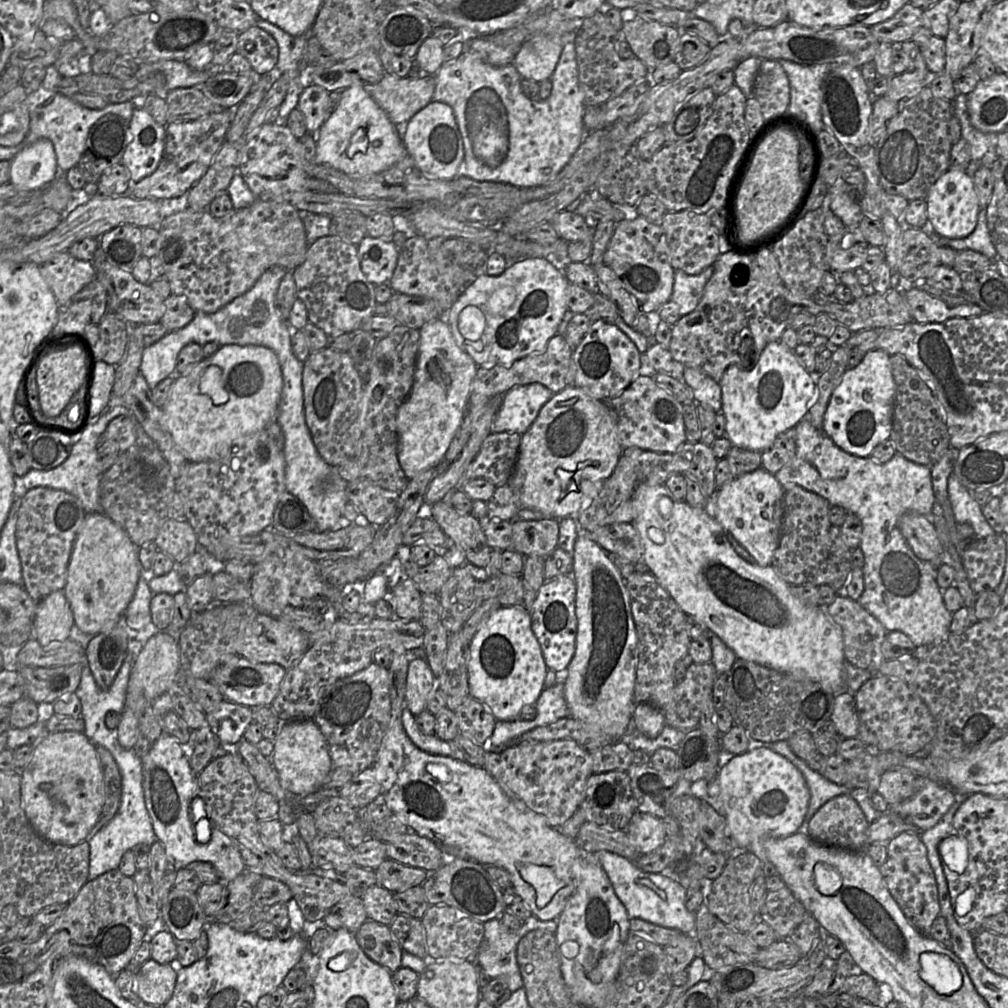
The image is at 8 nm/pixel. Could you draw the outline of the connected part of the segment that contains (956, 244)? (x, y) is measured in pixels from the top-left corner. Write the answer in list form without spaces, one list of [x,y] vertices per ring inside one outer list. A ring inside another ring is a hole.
[[[986,208],[980,209],[978,214],[978,222],[974,231],[964,238],[949,238],[940,236],[934,232],[930,225],[920,228],[927,231],[931,235],[931,238],[937,246],[938,243],[943,243],[948,244],[956,251],[971,249],[984,254],[990,259],[998,258],[998,252],[992,242],[988,228]]]

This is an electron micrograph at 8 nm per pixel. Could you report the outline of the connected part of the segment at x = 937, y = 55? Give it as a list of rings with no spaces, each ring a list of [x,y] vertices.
[[[923,26],[908,41],[917,44],[930,73],[938,75],[944,72],[945,41],[943,38],[935,36],[927,27]]]

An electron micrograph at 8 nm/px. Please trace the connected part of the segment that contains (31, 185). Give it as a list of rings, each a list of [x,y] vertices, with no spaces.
[[[41,138],[17,153],[10,163],[10,181],[22,191],[40,191],[58,175],[53,143]]]

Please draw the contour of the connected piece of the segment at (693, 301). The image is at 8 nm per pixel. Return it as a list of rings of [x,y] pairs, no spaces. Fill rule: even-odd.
[[[713,265],[697,275],[688,275],[682,270],[674,270],[674,284],[670,300],[679,306],[681,316],[691,313],[697,307],[713,271]]]

